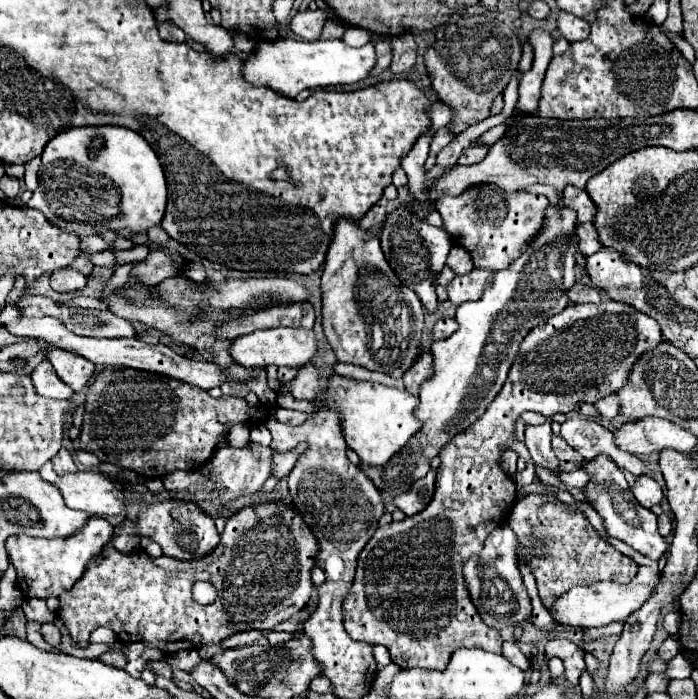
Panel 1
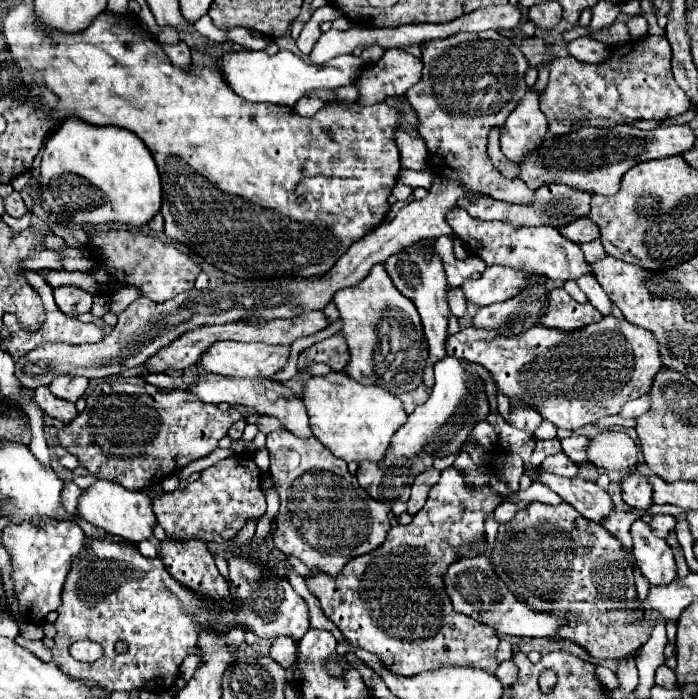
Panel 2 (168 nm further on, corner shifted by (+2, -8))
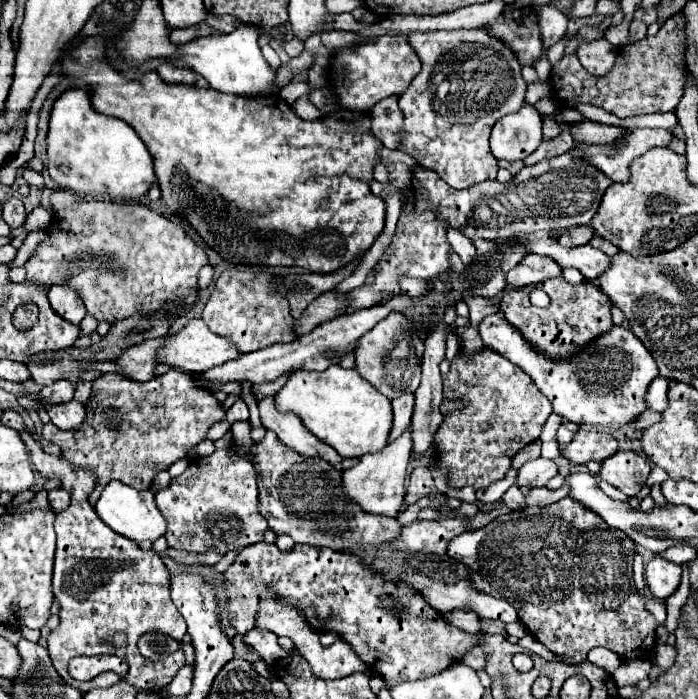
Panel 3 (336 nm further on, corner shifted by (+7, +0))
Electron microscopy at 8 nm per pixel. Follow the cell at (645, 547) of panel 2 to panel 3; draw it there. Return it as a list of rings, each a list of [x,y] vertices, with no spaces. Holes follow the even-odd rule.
[[[653,554],[653,558],[645,566],[645,578],[651,594],[655,598],[669,598],[681,580],[681,566],[673,564],[659,554]]]

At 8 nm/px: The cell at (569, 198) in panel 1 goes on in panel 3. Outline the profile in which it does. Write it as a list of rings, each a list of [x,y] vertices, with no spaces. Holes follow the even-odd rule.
[[[583,224],[583,226],[577,226],[577,228],[567,228],[563,232],[563,236],[559,238],[559,242],[561,242],[561,246],[573,248],[573,246],[587,244],[591,238],[593,238],[593,226],[591,224]]]

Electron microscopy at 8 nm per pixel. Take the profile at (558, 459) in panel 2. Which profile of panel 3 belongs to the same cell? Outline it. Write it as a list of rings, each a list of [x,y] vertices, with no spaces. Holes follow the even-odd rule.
[[[537,458],[527,462],[523,468],[519,468],[517,474],[517,486],[527,486],[527,488],[535,488],[535,486],[545,486],[549,478],[557,476],[557,464],[555,460],[549,458]]]

